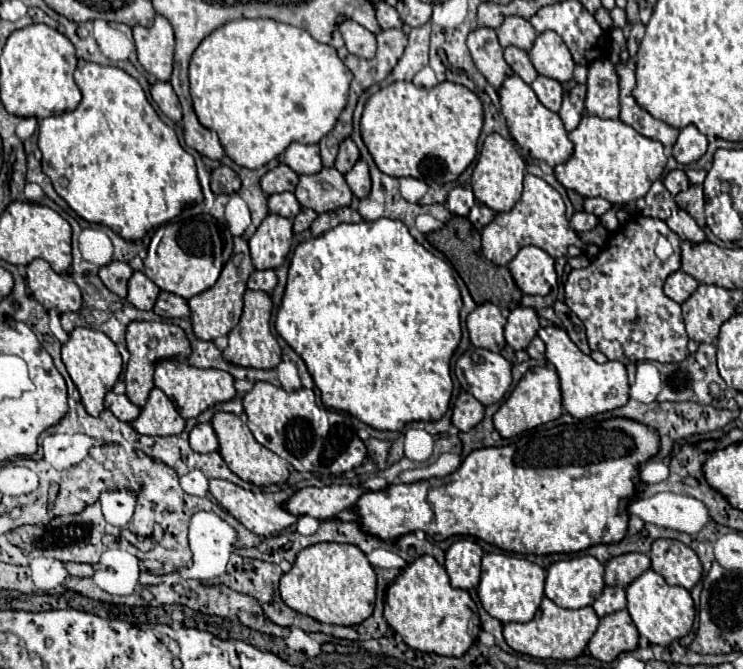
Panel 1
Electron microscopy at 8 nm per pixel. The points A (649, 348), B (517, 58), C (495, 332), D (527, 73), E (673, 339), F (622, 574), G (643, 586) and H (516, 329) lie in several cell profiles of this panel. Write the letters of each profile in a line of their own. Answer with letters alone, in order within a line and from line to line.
A E
B D
C
F
G
H

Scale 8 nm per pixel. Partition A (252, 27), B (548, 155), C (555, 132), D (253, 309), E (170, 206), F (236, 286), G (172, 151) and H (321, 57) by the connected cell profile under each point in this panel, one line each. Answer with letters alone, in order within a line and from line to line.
A H
B C
D
E G
F

